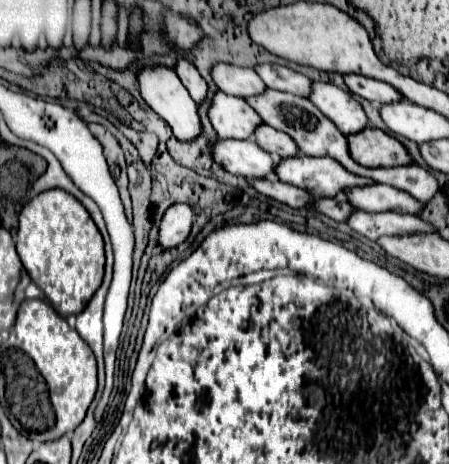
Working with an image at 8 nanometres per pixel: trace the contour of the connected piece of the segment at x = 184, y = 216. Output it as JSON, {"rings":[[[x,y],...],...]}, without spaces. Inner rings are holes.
{"rings":[[[173,204],[163,220],[161,220],[161,228],[159,228],[159,244],[163,248],[173,248],[179,246],[181,242],[187,240],[189,232],[191,232],[191,224],[193,224],[193,210],[189,204]]]}

